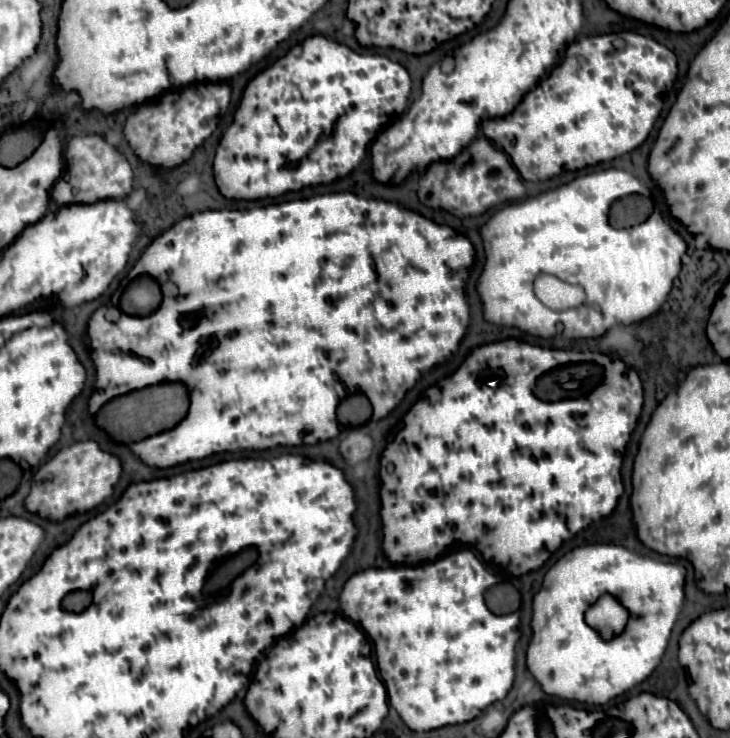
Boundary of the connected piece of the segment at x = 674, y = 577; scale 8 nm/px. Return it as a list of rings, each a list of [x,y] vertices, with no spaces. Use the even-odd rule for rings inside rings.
[[[589,544],[567,552],[543,578],[541,590],[533,598],[533,638],[527,648],[527,668],[547,694],[577,700],[587,704],[605,704],[611,698],[641,684],[661,662],[673,624],[681,612],[685,598],[685,568],[681,564],[653,560],[625,546],[615,544]],[[601,596],[615,596],[629,612],[631,618],[625,630],[609,642],[603,642],[599,634],[583,620],[585,610]]]

